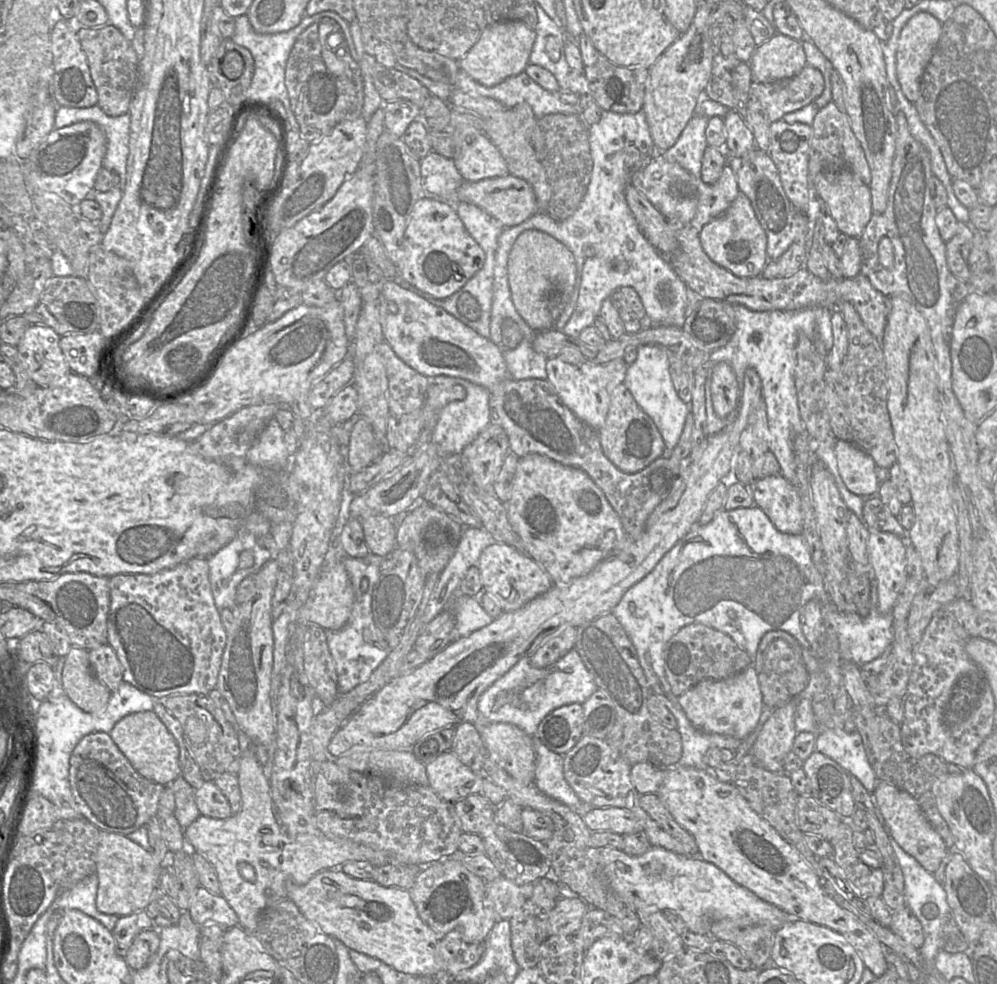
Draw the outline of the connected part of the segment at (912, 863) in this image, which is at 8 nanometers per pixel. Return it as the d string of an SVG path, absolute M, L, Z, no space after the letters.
M875 806L875 813L879 823L889 838L889 842L899 861L903 877L904 877L904 892L907 907L920 921L924 933L924 943L920 948L920 955L929 967L941 950L941 929L950 918L950 908L947 903L946 892L943 886L938 883L932 873L927 872L921 864L912 856L907 854L892 837L889 827L880 813L878 807Z

